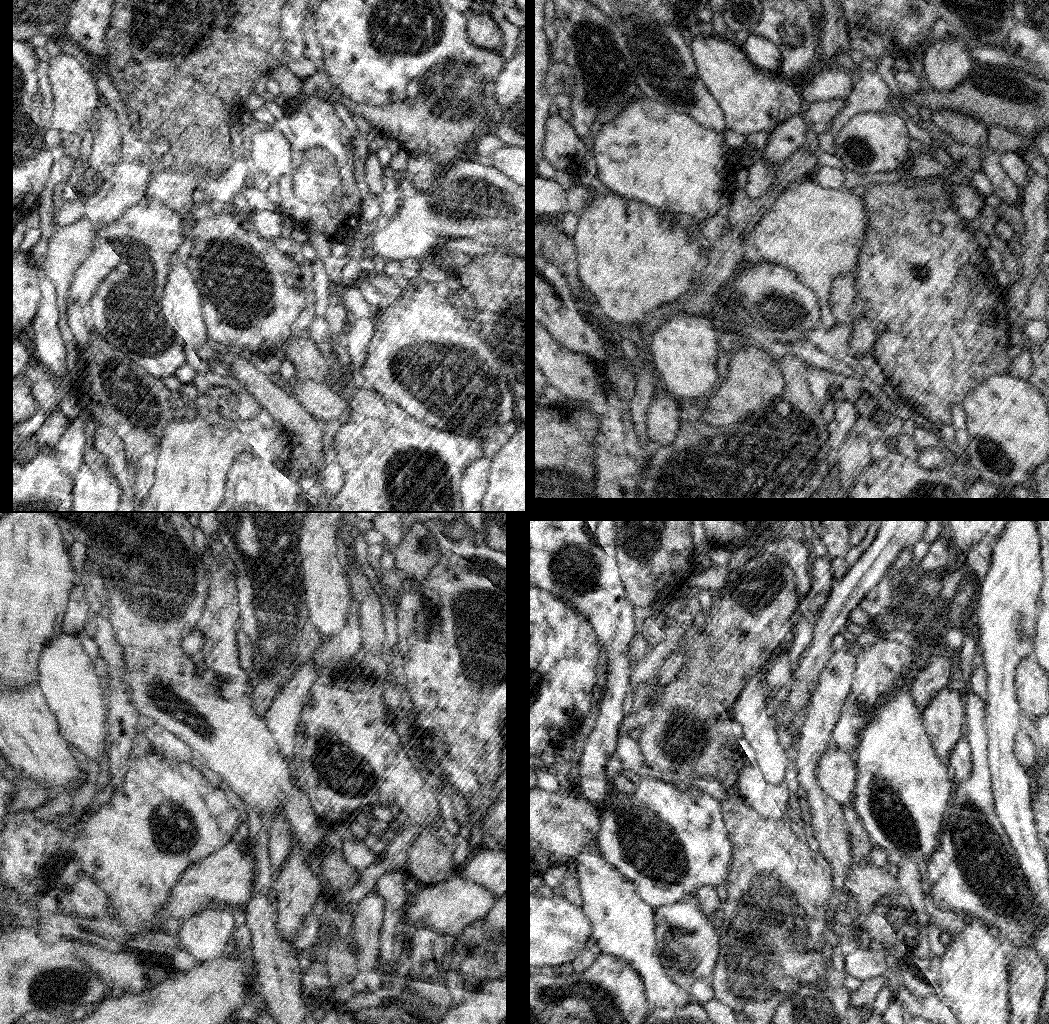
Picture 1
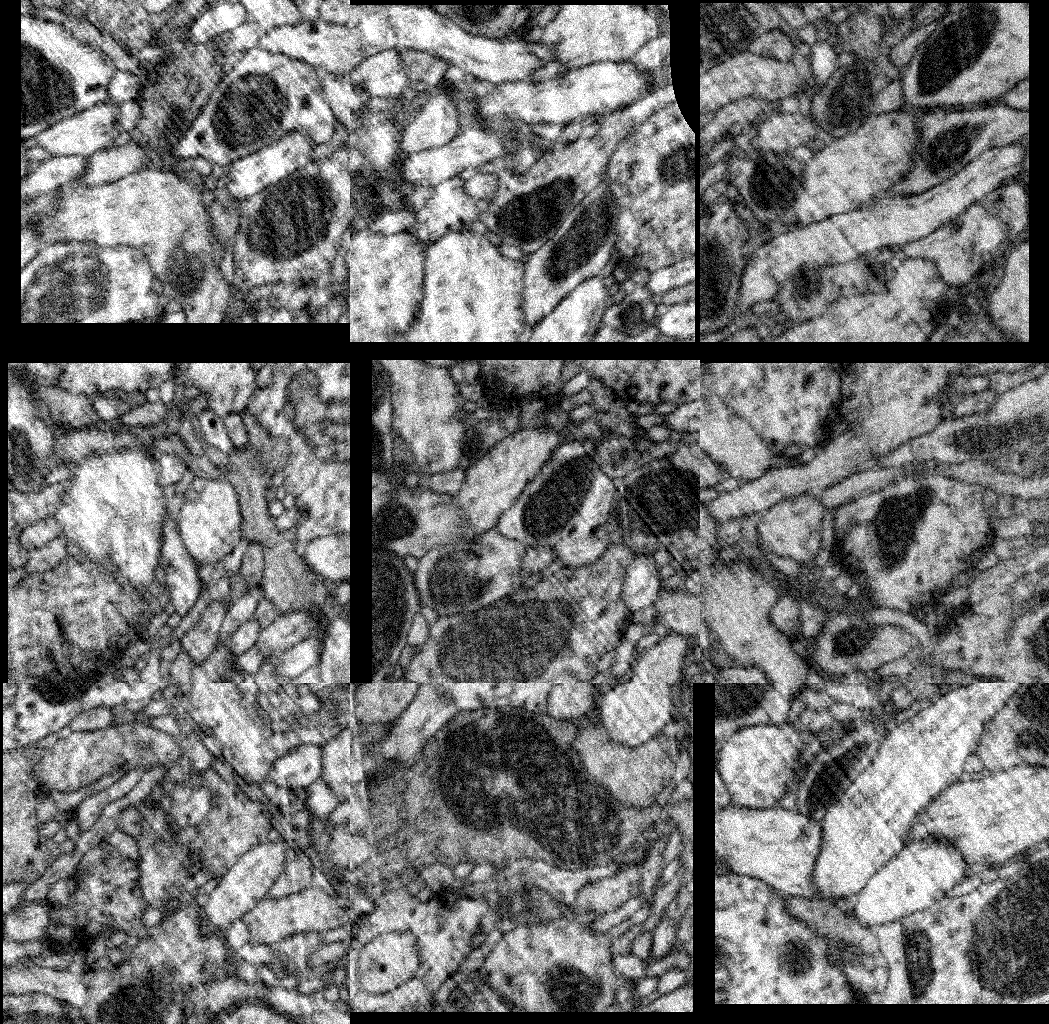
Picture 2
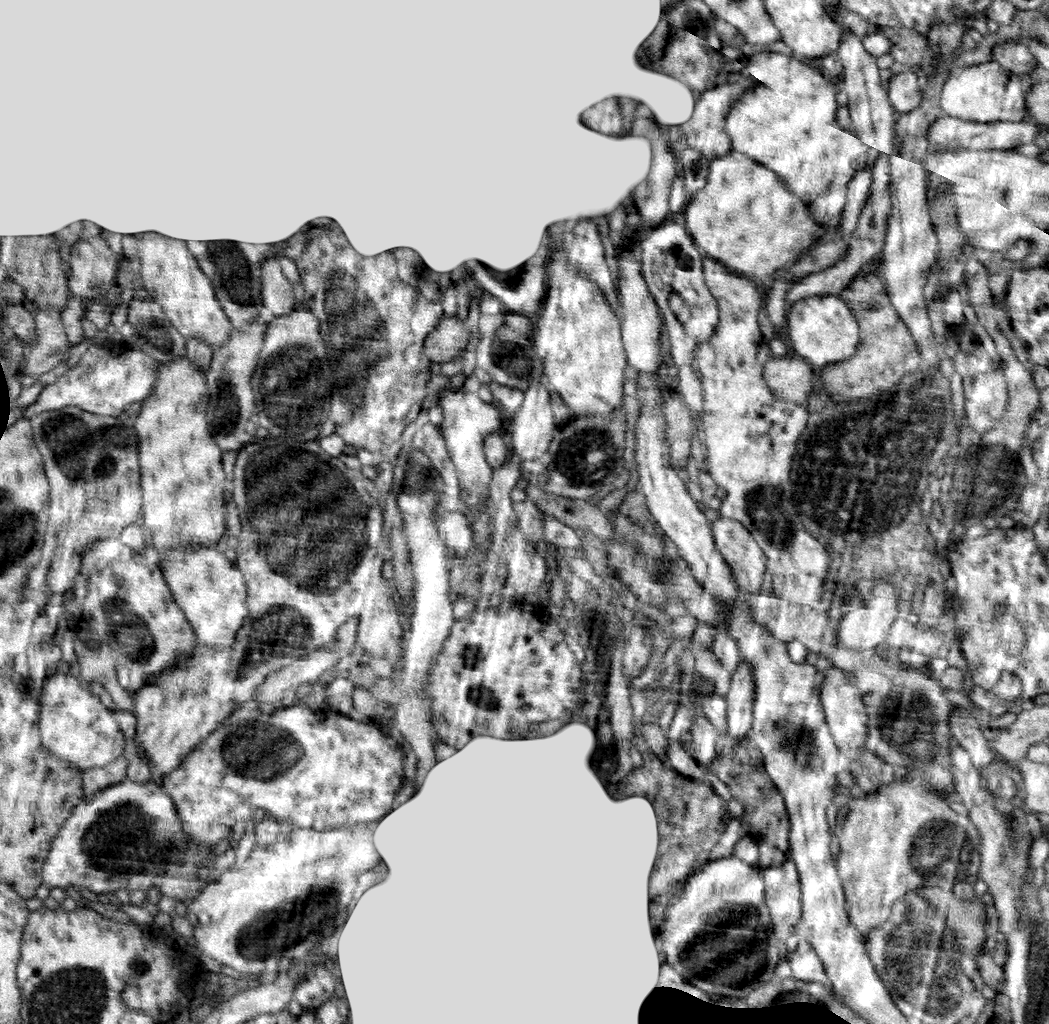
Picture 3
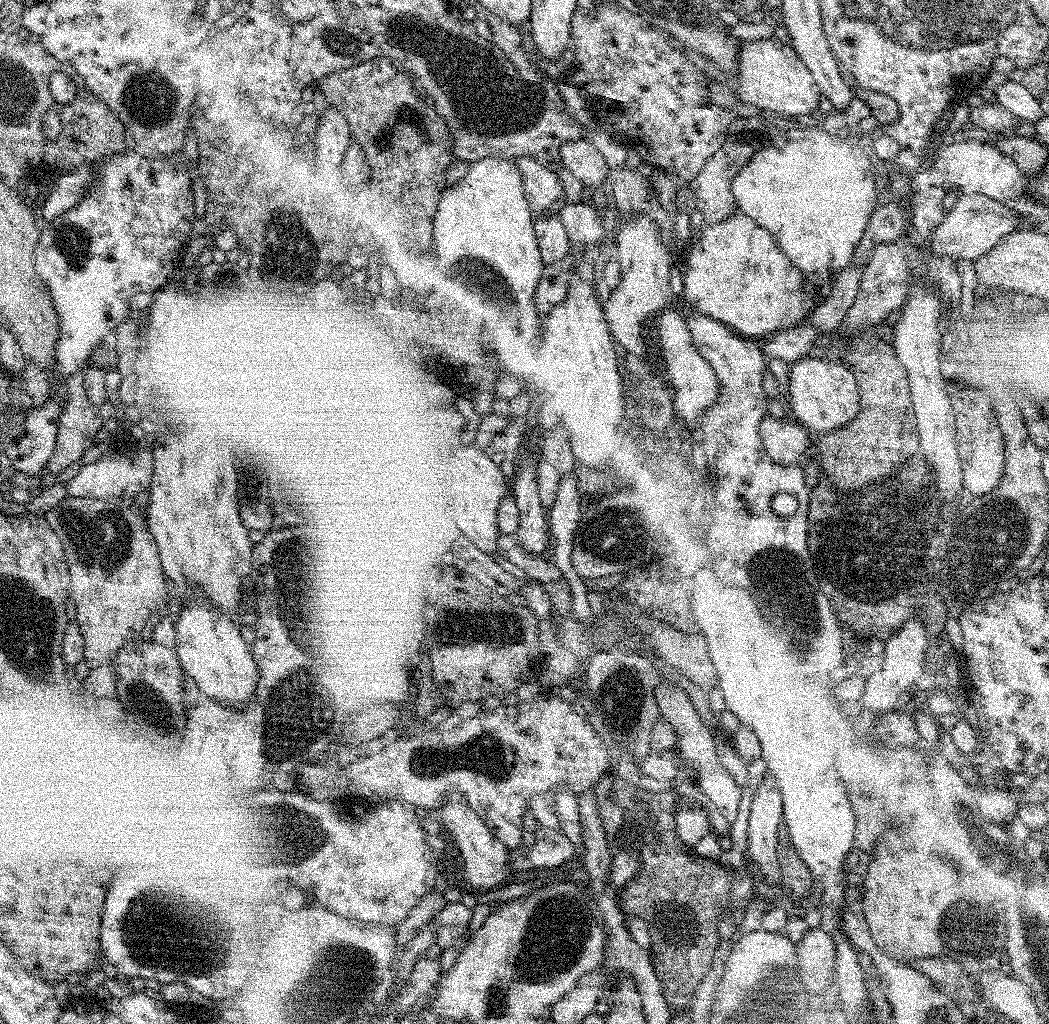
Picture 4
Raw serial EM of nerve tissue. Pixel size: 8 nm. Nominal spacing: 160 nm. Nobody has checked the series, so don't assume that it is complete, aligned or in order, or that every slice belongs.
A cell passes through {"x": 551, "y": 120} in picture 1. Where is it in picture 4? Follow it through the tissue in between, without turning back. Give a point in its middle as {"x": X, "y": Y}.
{"x": 713, "y": 194}

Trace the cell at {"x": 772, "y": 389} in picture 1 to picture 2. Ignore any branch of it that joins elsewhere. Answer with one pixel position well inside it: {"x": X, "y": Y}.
{"x": 635, "y": 778}

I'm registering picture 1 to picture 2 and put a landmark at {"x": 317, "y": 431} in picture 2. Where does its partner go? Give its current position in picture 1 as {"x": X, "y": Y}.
{"x": 836, "y": 24}

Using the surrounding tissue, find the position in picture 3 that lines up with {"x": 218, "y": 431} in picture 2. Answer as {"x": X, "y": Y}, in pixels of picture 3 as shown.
{"x": 891, "y": 58}

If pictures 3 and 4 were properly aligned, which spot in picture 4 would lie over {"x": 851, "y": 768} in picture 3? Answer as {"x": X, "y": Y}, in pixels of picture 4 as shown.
{"x": 877, "y": 844}

